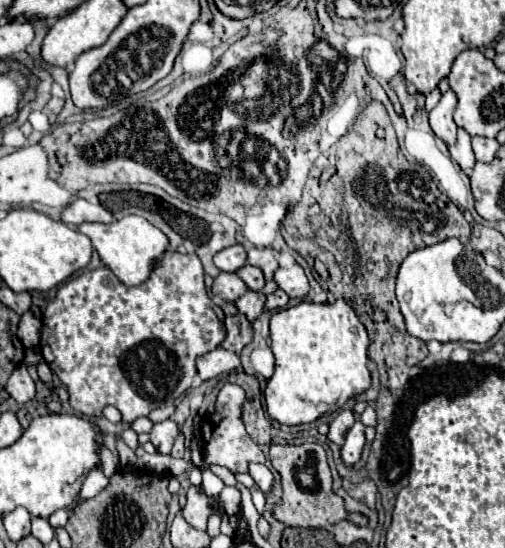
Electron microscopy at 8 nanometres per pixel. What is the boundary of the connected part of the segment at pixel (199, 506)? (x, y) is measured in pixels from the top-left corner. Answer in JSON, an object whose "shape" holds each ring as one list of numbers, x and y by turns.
{"shape":[[192,485,188,489,188,503,182,509,182,517,188,525,192,525,198,531,206,531,206,521,212,513,222,513,224,505,220,497,208,497,202,491,202,485]]}

